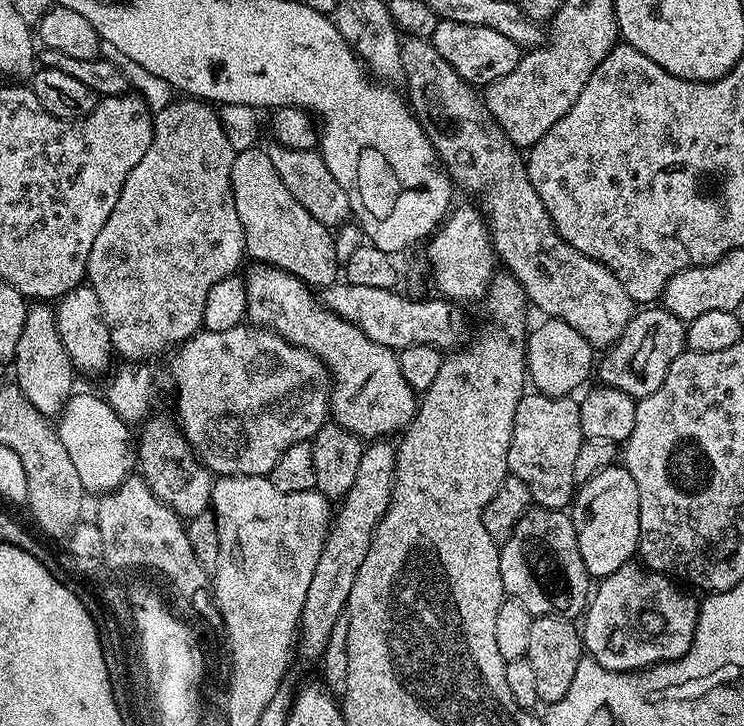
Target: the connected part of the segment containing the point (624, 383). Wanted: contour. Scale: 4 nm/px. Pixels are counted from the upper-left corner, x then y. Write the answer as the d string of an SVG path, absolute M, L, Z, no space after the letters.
M648 306L637 311L631 322L622 330L615 344L598 360L599 383L606 388L617 388L633 398L654 394L670 370L670 362L686 350L686 324L663 306Z

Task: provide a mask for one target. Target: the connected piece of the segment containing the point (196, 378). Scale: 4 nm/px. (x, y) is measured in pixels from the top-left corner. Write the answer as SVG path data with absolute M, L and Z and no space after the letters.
M233 326L230 330L218 330L217 332L201 330L175 349L176 357L172 360L172 380L176 383L177 414L175 415L178 417L179 427L204 467L211 473L221 476L268 476L274 470L274 462L278 462L278 458L282 458L282 454L286 454L290 446L311 441L316 431L330 420L332 384L328 367L314 354L282 338L271 328L247 327Z

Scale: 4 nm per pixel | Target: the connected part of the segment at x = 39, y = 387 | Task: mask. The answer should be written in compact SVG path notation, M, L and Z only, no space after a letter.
M36 302L28 309L26 322L22 326L22 338L18 338L15 368L14 383L22 390L22 394L26 394L30 406L34 406L34 410L38 410L44 417L59 417L66 402L74 395L74 369L71 358L66 354L66 346L62 346L62 338L58 334L55 311L47 303Z

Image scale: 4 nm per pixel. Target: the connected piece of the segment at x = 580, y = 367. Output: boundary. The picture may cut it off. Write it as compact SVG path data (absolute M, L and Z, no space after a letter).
M551 318L541 319L536 329L526 336L526 376L541 396L572 396L575 388L583 389L589 383L588 375L594 372L594 349L592 343L574 326Z

